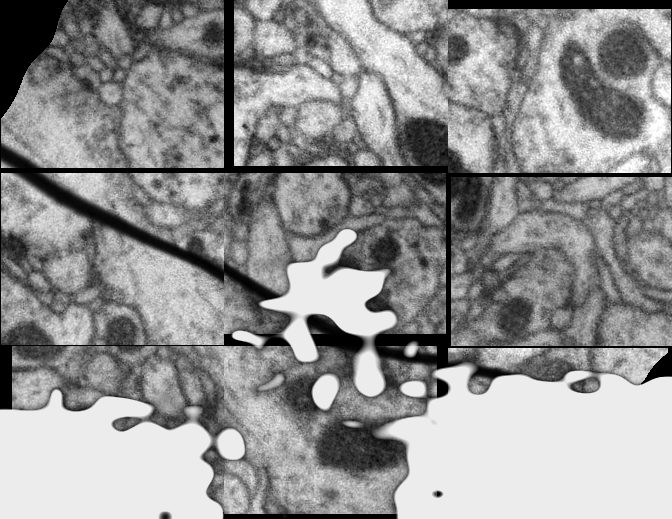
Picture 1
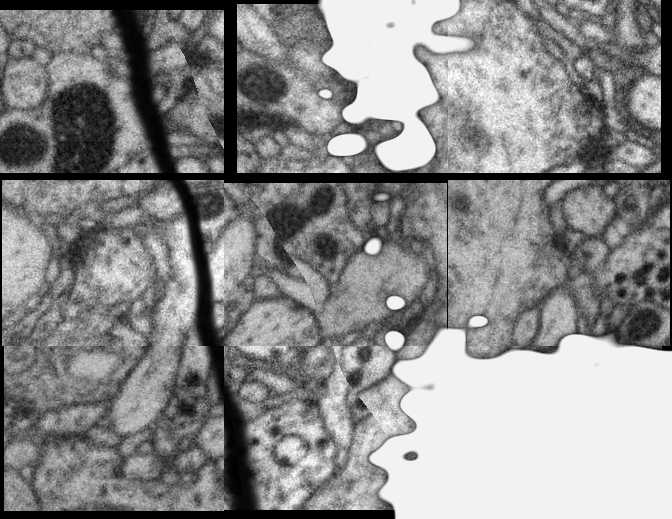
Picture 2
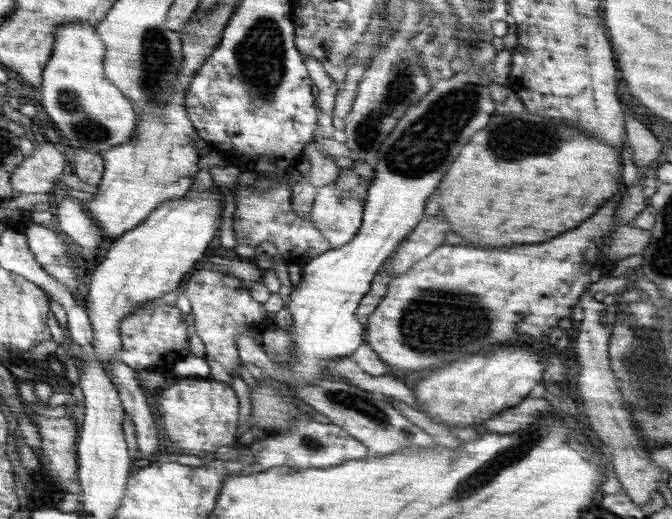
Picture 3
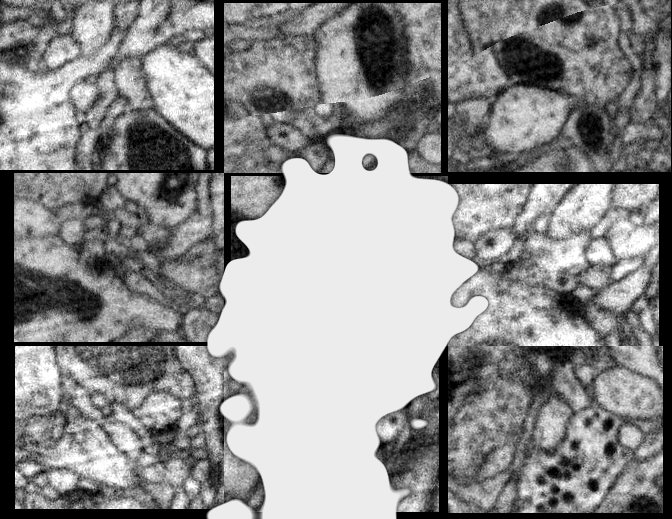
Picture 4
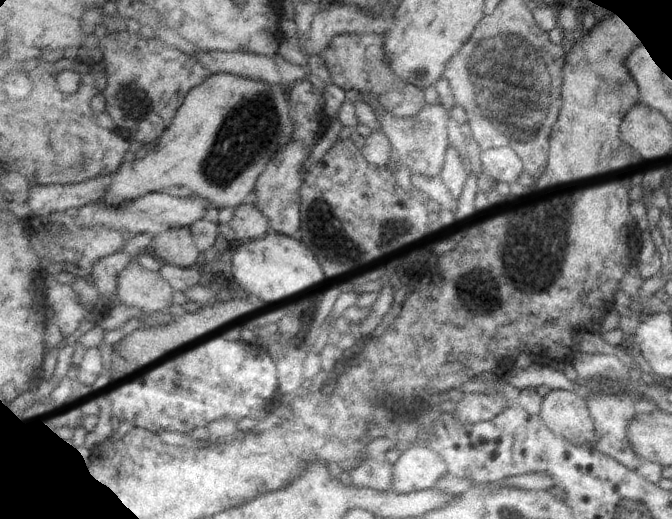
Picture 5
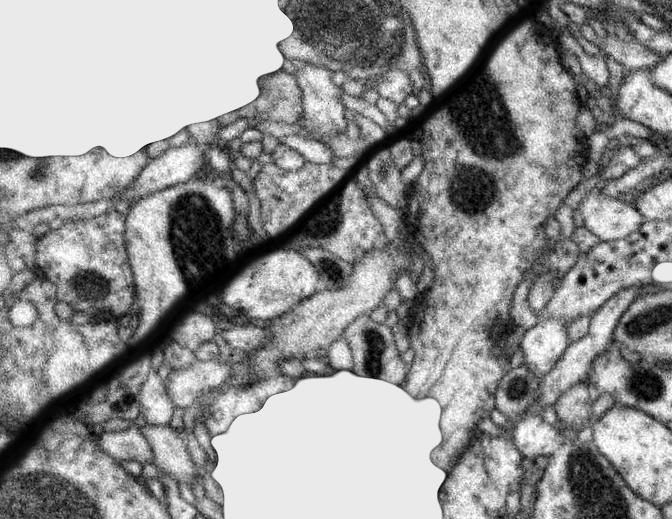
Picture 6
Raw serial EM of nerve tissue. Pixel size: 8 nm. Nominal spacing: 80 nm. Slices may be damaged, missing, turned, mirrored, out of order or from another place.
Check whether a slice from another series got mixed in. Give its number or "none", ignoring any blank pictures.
3

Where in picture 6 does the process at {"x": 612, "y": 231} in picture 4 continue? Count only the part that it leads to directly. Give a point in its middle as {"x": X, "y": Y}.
{"x": 184, "y": 387}

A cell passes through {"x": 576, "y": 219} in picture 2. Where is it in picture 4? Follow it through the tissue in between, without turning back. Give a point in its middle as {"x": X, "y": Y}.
{"x": 634, "y": 396}

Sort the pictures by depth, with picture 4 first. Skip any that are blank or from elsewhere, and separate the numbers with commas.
4, 5, 6, 1, 2

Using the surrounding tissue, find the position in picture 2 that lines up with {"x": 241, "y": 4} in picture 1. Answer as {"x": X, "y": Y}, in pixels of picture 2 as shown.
{"x": 203, "y": 476}

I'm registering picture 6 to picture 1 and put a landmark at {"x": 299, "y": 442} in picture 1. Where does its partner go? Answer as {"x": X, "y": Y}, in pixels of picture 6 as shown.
{"x": 513, "y": 172}

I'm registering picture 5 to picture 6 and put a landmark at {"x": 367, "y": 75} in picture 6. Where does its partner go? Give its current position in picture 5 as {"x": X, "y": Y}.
{"x": 488, "y": 137}

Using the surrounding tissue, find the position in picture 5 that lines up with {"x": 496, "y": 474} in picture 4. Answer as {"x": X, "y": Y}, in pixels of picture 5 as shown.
{"x": 416, "y": 391}

